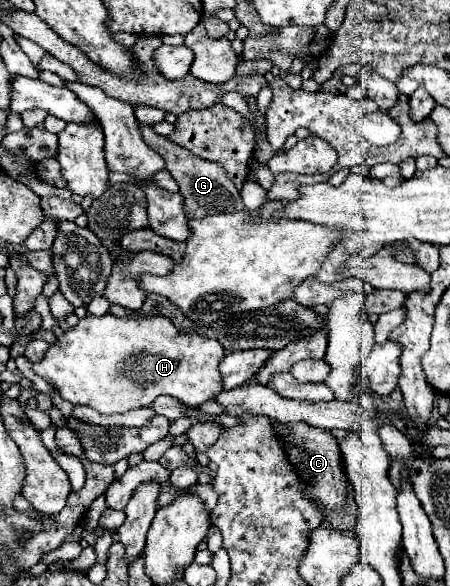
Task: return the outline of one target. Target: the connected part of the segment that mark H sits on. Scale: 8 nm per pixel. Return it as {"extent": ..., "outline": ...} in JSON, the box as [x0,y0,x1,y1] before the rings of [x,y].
{"extent":[33,312,225,414],"outline":[[[87,312],[75,328],[57,336],[55,344],[49,344],[45,356],[33,364],[33,372],[51,384],[59,396],[71,404],[81,404],[97,410],[99,414],[119,414],[153,404],[161,394],[173,396],[187,406],[201,406],[205,400],[215,398],[221,392],[221,376],[217,372],[225,350],[217,340],[209,340],[197,334],[185,334],[169,322],[165,316],[143,316],[139,312],[131,316],[93,316]]]}

